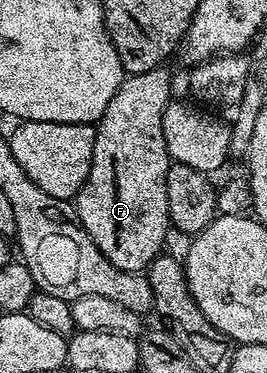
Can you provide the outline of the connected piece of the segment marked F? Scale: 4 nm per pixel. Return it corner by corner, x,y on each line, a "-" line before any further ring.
164,66
154,71
126,75
121,80
115,97
107,101
107,109
95,126
95,153
91,157
89,176
77,194
75,206
77,216
87,229
91,241
99,245
103,257
115,265
115,269
141,273
162,254
165,234
171,231
169,202
167,201
167,172
171,162
167,153
167,141
163,139
163,113
171,101
169,75

